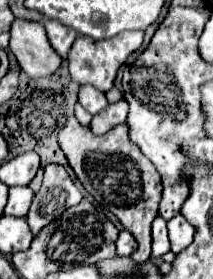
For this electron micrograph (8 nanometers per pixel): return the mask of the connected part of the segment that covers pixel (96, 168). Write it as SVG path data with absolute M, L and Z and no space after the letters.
M71 117L59 131L59 145L69 159L69 165L75 169L81 185L95 197L97 203L105 205L137 239L139 249L131 255L133 261L147 261L151 255L151 223L157 217L161 199L161 179L151 161L133 141L129 141L127 125L117 125L109 133L97 137L91 129L81 127L77 119Z

